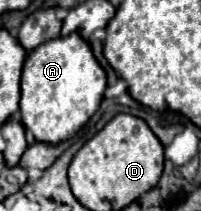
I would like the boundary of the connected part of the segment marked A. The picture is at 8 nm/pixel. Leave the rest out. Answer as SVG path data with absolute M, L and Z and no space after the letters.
M78 33L56 37L32 49L22 67L20 117L36 141L60 143L70 139L100 107L106 89L106 71L96 61L92 47Z

